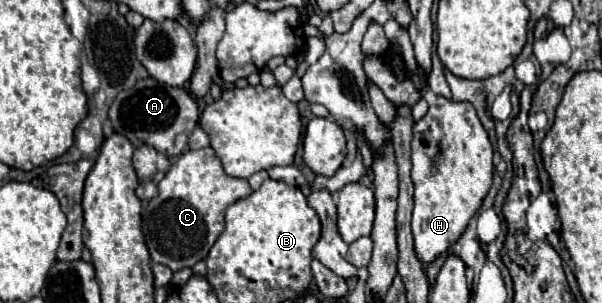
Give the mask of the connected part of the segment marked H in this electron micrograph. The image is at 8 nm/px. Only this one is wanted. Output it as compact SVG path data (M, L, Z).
M438 97L426 117L414 125L412 139L412 235L416 257L424 267L460 239L492 187L492 173L492 145L474 107Z

